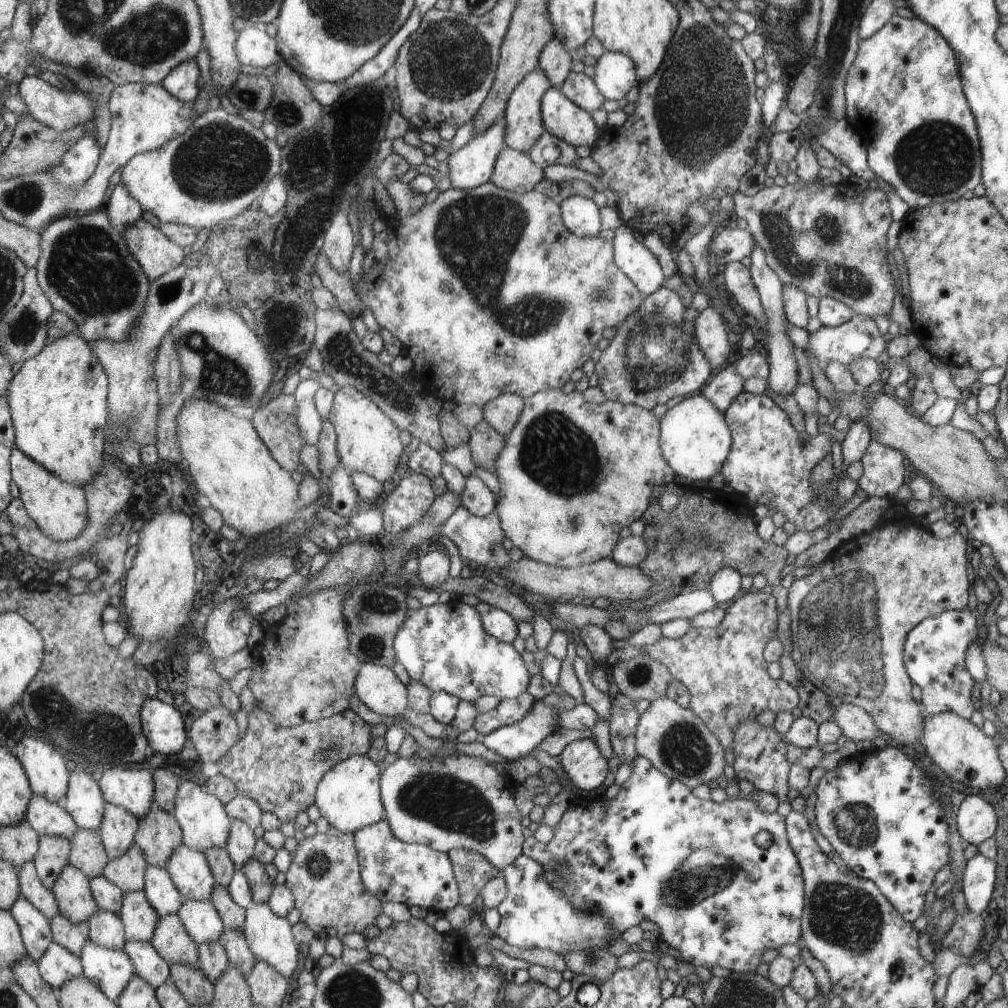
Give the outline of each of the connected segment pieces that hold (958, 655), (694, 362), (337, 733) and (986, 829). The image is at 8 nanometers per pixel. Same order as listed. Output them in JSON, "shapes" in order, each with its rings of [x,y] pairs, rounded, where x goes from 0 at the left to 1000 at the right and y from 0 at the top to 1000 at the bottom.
{"shapes":[[[[961,602],[956,605],[939,605],[929,613],[919,613],[899,632],[897,651],[898,661],[903,673],[915,686],[915,702],[919,710],[927,710],[934,706],[946,706],[963,714],[966,708],[964,683],[966,673],[958,664],[958,645],[964,637],[969,637],[973,615],[968,606]]],[[[653,286],[619,322],[590,359],[593,383],[604,398],[637,404],[639,407],[661,401],[669,393],[692,390],[706,373],[706,361],[692,343],[688,318],[681,317],[681,302],[675,292]]],[[[254,698],[254,702],[247,707],[245,725],[242,726],[240,734],[237,734],[216,754],[215,760],[218,767],[232,775],[235,788],[252,792],[260,802],[260,806],[273,808],[278,815],[290,816],[298,806],[305,806],[308,799],[312,798],[312,788],[314,788],[313,776],[318,776],[319,771],[331,760],[341,756],[342,752],[353,749],[363,750],[369,742],[369,736],[369,719],[363,717],[349,703],[332,708],[330,711],[301,716],[286,722],[277,721],[270,714],[270,708],[260,704],[258,698]]],[[[960,789],[948,803],[948,819],[952,831],[960,837],[970,839],[986,830],[990,821],[990,810],[986,801],[969,789]]]]}

